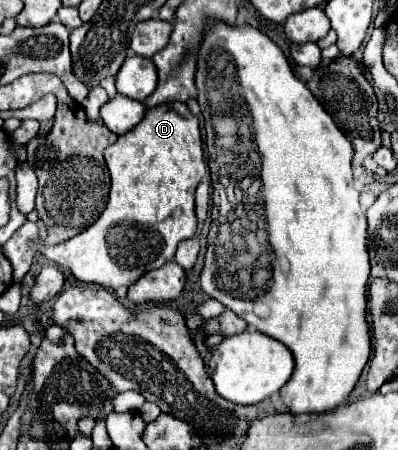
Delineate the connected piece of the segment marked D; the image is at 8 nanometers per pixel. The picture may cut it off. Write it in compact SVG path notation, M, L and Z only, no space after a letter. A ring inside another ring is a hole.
M186 103L152 107L134 129L120 135L104 151L104 157L112 187L108 205L98 221L66 243L46 245L36 239L32 247L48 261L70 269L82 283L118 289L122 285L128 287L146 271L174 261L176 245L196 233L194 191L206 175L198 119Z

